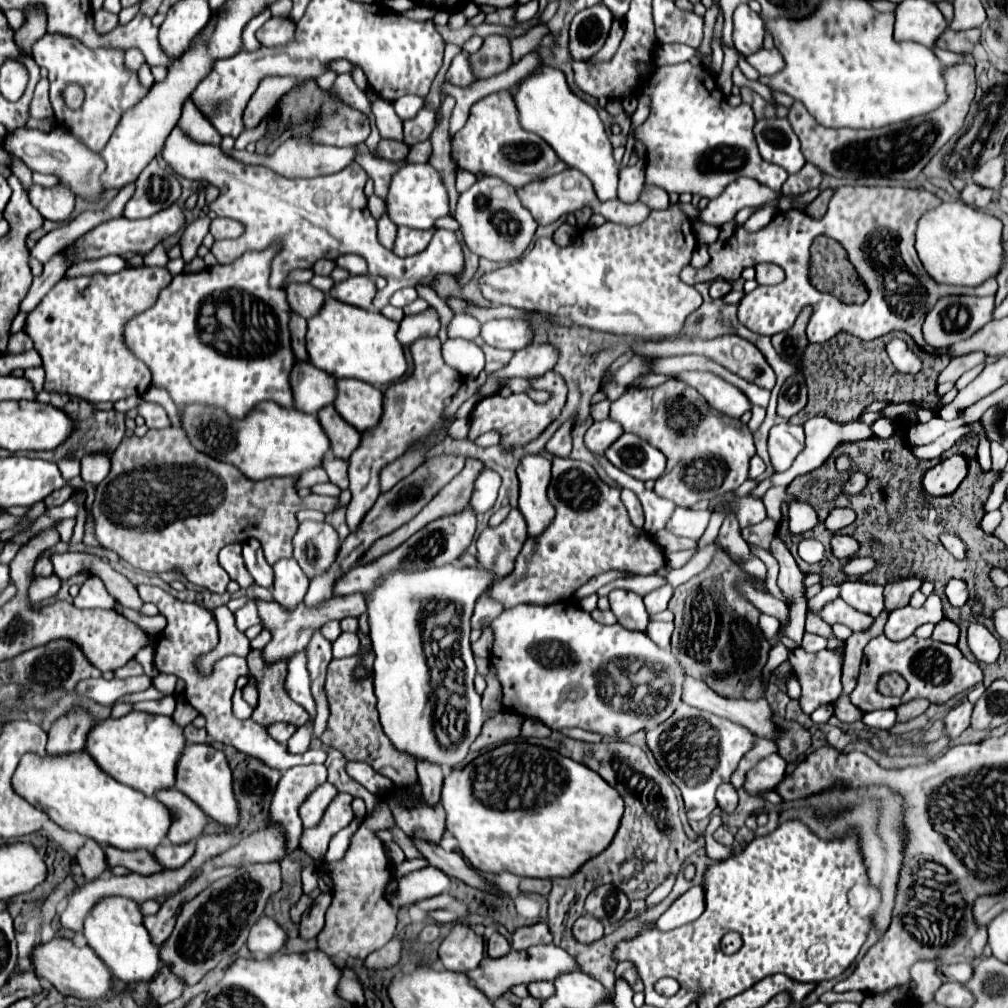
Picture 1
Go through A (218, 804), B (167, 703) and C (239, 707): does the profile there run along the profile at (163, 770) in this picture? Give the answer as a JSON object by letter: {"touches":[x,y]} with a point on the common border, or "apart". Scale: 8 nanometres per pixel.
{"A":{"touches":[177,763]},"B":{"touches":[151,713]},"C":"apart"}

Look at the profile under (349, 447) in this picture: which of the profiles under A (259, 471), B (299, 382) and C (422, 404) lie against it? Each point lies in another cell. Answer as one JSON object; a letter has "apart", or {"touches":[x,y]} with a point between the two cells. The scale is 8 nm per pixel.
{"A":{"touches":[325,432]},"B":{"touches":[324,407]},"C":{"touches":[356,448]}}

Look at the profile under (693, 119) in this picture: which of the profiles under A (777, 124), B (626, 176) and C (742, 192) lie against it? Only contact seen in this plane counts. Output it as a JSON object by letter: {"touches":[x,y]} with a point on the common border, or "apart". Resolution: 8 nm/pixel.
{"A":{"touches":[762,156]},"B":{"touches":[644,171]},"C":{"touches":[746,177]}}

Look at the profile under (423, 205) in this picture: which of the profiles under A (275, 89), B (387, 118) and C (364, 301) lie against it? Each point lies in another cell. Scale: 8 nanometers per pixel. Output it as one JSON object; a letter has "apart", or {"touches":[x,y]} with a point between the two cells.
{"A":"apart","B":"apart","C":"apart"}

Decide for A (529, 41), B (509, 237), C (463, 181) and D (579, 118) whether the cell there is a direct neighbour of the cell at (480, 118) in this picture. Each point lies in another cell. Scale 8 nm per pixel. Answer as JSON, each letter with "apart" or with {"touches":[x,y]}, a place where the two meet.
{"A":"apart","B":{"touches":[502,179]},"C":{"touches":[467,171]},"D":{"touches":[537,133]}}

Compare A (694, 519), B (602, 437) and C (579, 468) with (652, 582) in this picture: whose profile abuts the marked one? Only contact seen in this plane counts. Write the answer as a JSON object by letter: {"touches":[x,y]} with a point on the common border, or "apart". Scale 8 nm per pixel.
{"A":"apart","B":"apart","C":{"touches":[644,574]}}

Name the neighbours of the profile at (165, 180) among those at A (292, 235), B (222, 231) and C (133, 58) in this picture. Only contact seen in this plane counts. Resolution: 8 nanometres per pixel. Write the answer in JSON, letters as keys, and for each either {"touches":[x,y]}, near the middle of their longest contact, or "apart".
{"A":{"touches":[174,172]},"B":"apart","C":"apart"}

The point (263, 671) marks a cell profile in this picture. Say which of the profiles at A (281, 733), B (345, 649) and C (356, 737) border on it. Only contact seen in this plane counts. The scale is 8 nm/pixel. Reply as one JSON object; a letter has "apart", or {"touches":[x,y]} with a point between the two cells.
{"A":{"touches":[283,722]},"B":"apart","C":"apart"}

